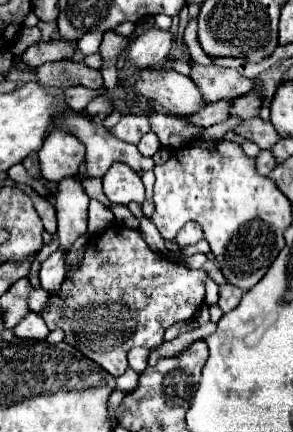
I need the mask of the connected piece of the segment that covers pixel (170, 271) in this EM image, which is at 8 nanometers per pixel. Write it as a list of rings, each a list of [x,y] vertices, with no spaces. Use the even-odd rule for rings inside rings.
[[[112,224],[102,234],[92,236],[80,260],[80,268],[76,268],[70,276],[66,274],[58,292],[50,292],[46,310],[42,310],[42,318],[46,318],[46,326],[50,330],[64,330],[64,342],[76,346],[84,356],[100,364],[112,376],[122,376],[128,368],[126,354],[134,346],[158,348],[164,342],[164,330],[168,330],[176,322],[186,322],[194,318],[194,312],[204,302],[204,270],[192,270],[178,262],[168,260],[166,256],[150,250],[138,230],[130,230],[126,226]]]

